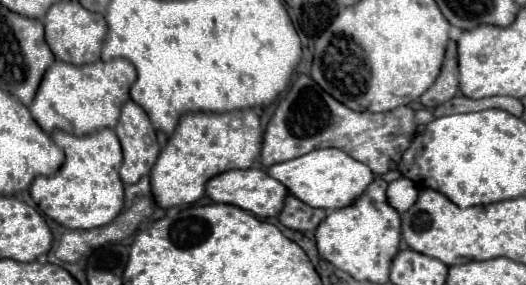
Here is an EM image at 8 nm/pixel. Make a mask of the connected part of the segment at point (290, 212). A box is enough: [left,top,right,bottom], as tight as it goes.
[278,195,326,231]

